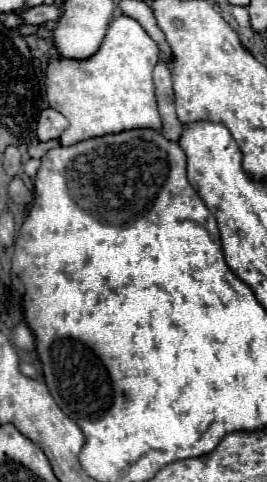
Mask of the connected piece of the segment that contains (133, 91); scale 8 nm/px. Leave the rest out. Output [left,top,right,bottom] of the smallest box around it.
[46,16,162,146]

